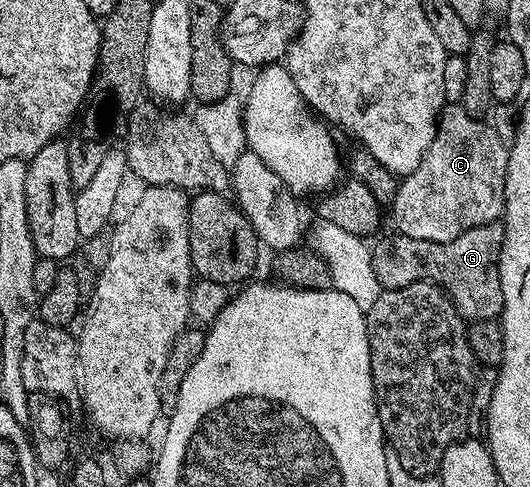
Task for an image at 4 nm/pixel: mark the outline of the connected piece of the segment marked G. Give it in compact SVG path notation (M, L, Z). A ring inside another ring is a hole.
M487 223L464 231L451 242L428 242L394 233L372 247L372 266L382 289L401 289L415 281L429 280L440 285L466 322L500 317L503 306L498 259L501 256L505 228L502 223Z

